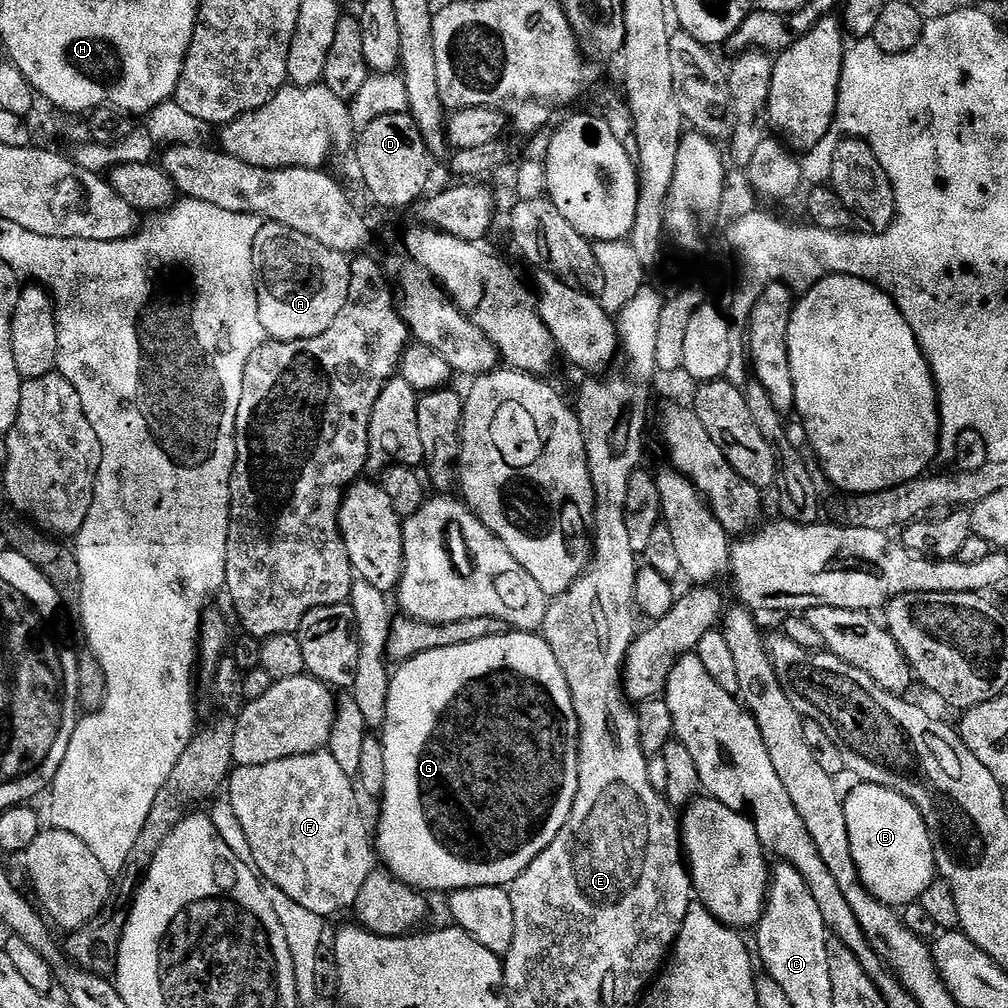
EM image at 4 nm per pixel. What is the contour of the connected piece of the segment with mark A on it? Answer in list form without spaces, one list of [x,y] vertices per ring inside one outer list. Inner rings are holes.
[[[261,223],[258,238],[254,242],[254,266],[258,290],[258,318],[262,318],[265,337],[274,340],[314,338],[330,330],[330,326],[334,326],[334,318],[338,318],[338,314],[342,314],[342,306],[346,306],[352,277],[349,257],[338,250],[330,250],[330,246],[322,246],[322,242],[300,234],[298,230],[290,230],[290,226]]]

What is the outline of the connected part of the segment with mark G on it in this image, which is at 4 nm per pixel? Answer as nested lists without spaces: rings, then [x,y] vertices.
[[[513,630],[510,634],[502,634],[498,638],[478,638],[478,642],[466,642],[462,646],[446,646],[442,650],[430,650],[418,654],[413,660],[405,660],[399,665],[400,668],[391,673],[392,681],[388,687],[388,701],[386,702],[386,718],[382,729],[384,741],[384,753],[386,754],[386,790],[380,810],[380,826],[374,836],[374,844],[378,849],[378,856],[384,859],[383,867],[402,882],[406,882],[412,888],[419,888],[425,894],[432,892],[444,892],[451,894],[460,888],[477,888],[478,886],[501,886],[511,885],[512,881],[518,879],[528,869],[530,862],[554,842],[556,835],[566,826],[570,818],[570,810],[574,806],[574,798],[578,794],[578,762],[580,761],[580,723],[574,712],[574,698],[570,694],[570,686],[566,684],[566,674],[562,672],[562,666],[558,666],[558,658],[554,658],[554,650],[544,641],[543,635],[534,632],[517,632]]]

